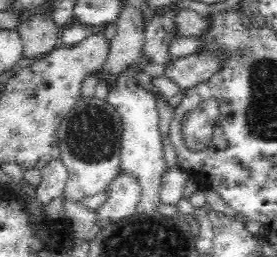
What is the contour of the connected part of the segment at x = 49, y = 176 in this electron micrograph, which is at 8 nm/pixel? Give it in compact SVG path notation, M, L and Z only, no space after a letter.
M53 158L45 162L40 169L41 182L36 187L36 202L46 204L57 197L61 197L64 190L68 172L60 158Z

